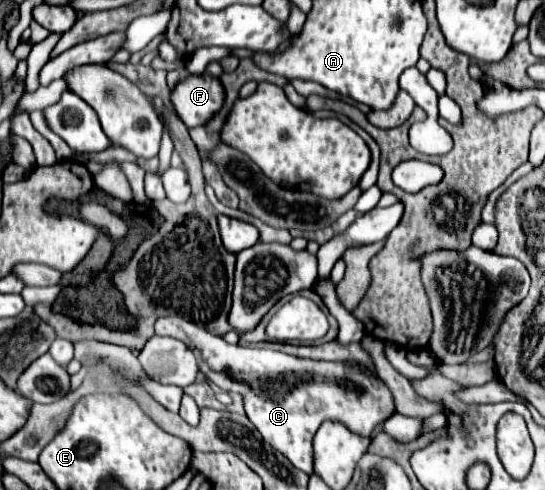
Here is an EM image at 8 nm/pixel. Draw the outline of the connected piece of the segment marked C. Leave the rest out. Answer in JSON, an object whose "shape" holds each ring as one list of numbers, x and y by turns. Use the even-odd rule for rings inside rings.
{"shape":[[162,317,156,323,156,335,168,335,184,341,196,355,200,371,224,391,236,391,244,399,248,419,256,425,264,441,292,461,304,473,312,473,314,449,312,439,324,421,338,421,352,433,370,437,378,423,396,413,390,387,356,361,314,361,286,355,272,349,228,345,222,337,212,335,204,327,186,321,182,317],[284,377,308,377,306,383,290,387,290,393,282,393],[348,381,348,387,342,383],[376,381,376,383,374,383]]}

